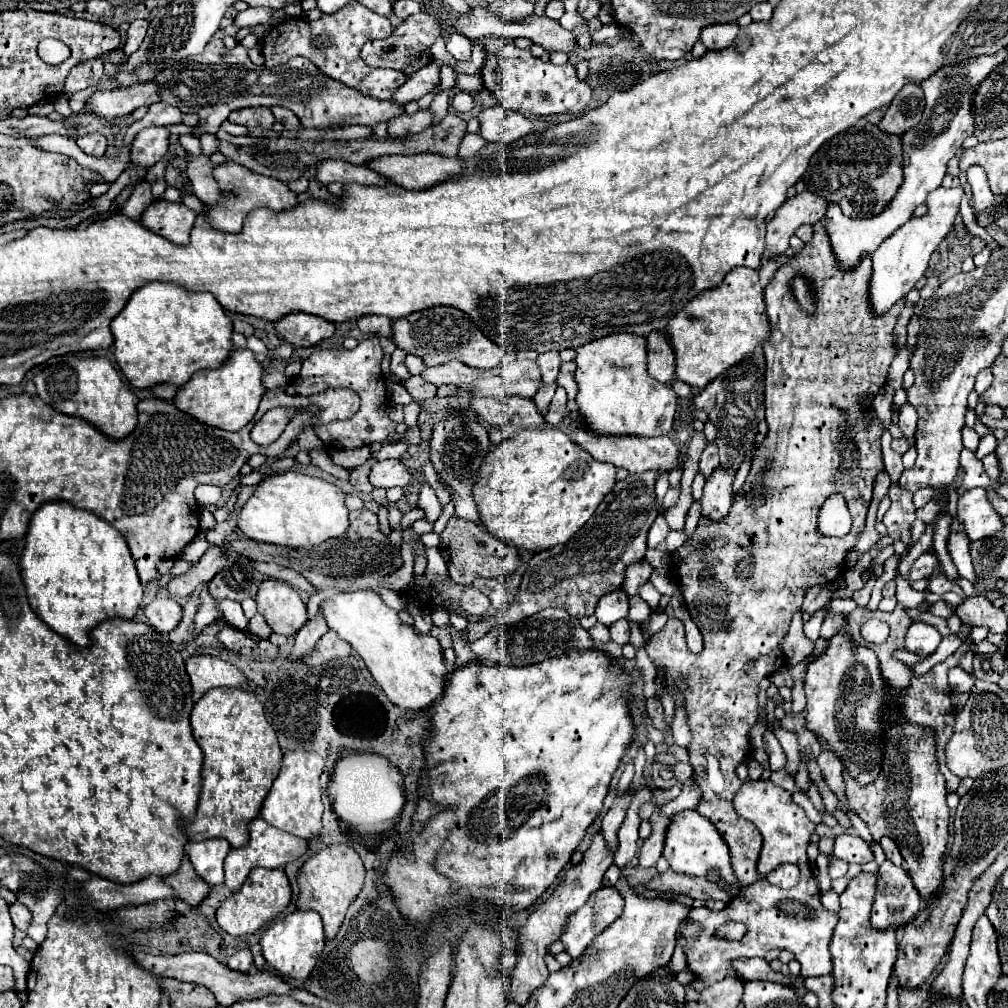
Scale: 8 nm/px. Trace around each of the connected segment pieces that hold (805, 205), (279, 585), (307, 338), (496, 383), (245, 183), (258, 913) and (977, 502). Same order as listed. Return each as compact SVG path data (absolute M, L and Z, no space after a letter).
M798 192L788 198L768 222L768 250L764 258L774 258L788 248L790 236L802 224L814 224L826 214L826 200L812 192Z
M264 580L256 594L258 612L276 634L294 636L306 622L306 604L298 592L278 580Z
M290 312L274 322L274 330L288 344L314 346L334 334L334 324L306 312Z
M450 360L446 364L440 366L426 366L420 374L426 382L432 382L436 386L440 384L454 384L458 388L464 388L468 392L472 392L474 396L492 396L492 398L506 398L506 396L524 396L524 398L534 398L536 390L542 386L542 378L540 378L540 370L536 366L536 362L528 362L528 360L514 360L514 362L504 362L496 368L490 370L480 370L480 368L470 368L464 366L458 360Z
M226 162L226 164L214 166L214 178L218 180L220 190L226 190L226 188L234 188L236 190L234 196L224 196L220 206L206 208L208 210L206 222L216 230L238 234L238 232L242 232L244 218L256 208L270 208L274 212L282 212L282 210L292 210L292 208L298 206L296 194L284 182L268 178L268 176L262 176L262 174L254 174L254 172L246 170L244 166L240 166L236 162Z
M254 868L248 880L244 882L244 886L238 892L234 892L228 900L224 900L222 906L216 910L216 922L230 936L246 936L260 930L264 924L268 924L278 914L282 914L290 904L290 898L292 898L292 890L282 870Z
M972 488L962 494L958 500L956 516L962 520L972 542L980 538L990 538L1004 528L1004 520L990 504L986 488Z

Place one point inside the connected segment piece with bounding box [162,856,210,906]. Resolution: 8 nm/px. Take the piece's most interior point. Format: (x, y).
(192, 890)

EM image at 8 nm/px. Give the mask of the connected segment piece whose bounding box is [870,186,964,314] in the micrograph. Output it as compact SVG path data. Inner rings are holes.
M936 188L928 194L926 206L928 212L924 216L910 218L900 230L896 230L892 236L888 236L878 250L872 252L872 308L876 308L876 314L884 314L896 300L906 296L910 288L926 274L930 256L940 248L944 238L950 230L954 230L954 220L960 212L960 200L964 196L964 188Z

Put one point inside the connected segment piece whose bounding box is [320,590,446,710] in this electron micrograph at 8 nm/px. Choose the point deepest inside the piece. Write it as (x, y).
(409, 666)

